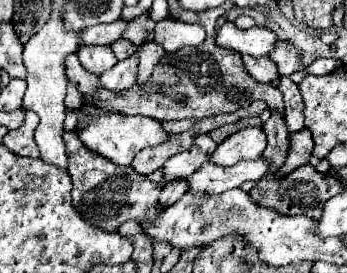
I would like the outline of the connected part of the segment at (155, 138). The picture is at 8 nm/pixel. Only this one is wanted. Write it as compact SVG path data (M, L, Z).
M82 106L82 112L88 116L90 124L84 130L76 130L80 140L86 142L86 146L98 154L102 154L104 158L112 160L114 164L120 166L130 166L134 156L148 148L148 146L158 146L162 142L166 142L172 134L166 132L162 128L162 124L154 118L146 118L146 116L126 116L126 114L106 114L98 108L92 106Z

